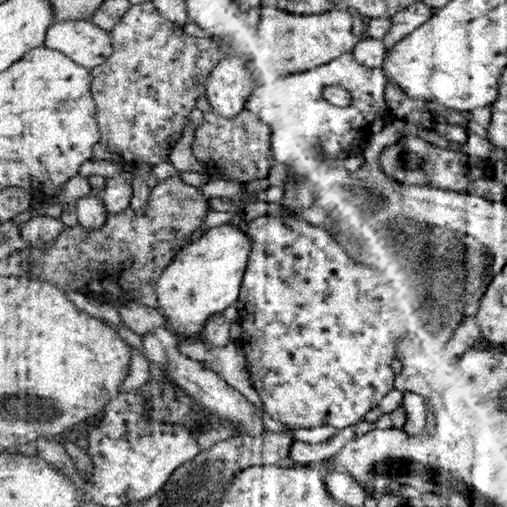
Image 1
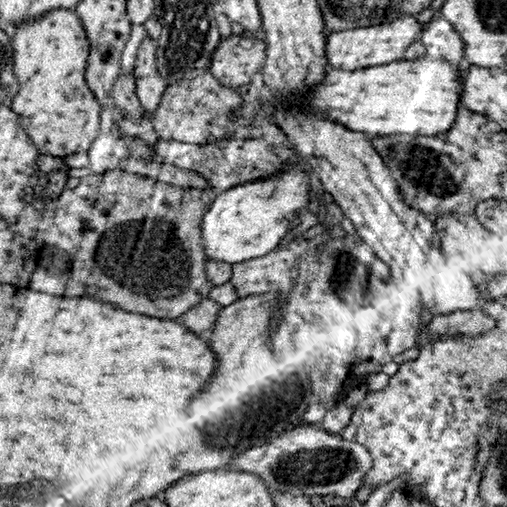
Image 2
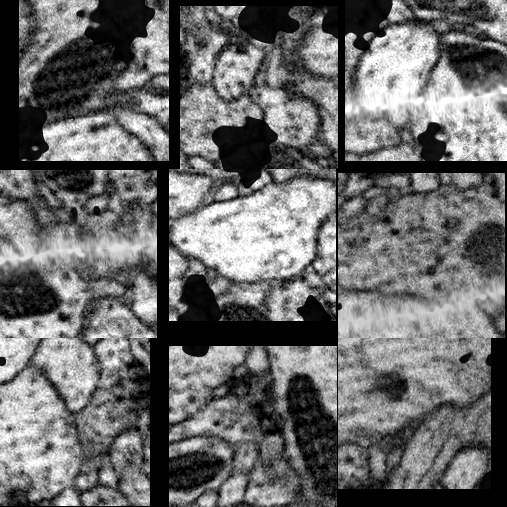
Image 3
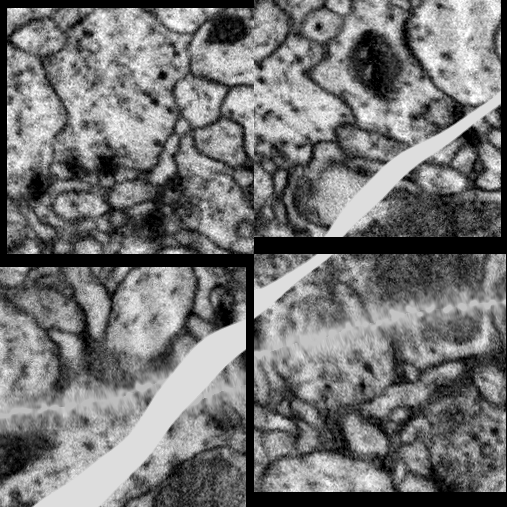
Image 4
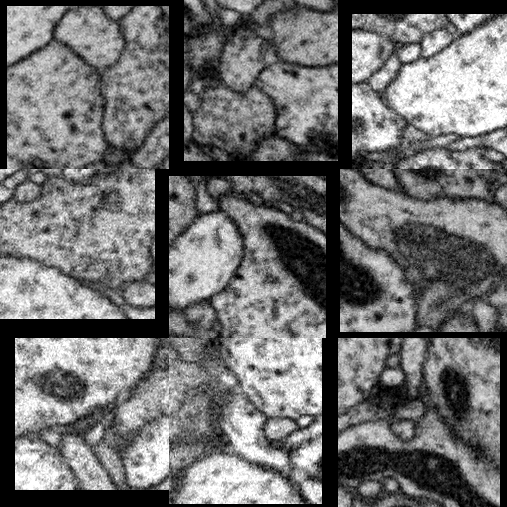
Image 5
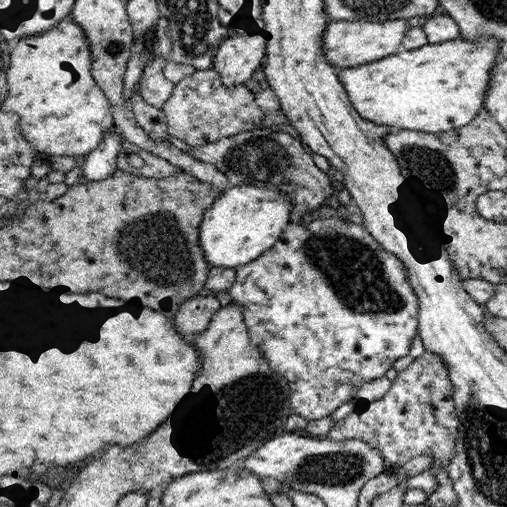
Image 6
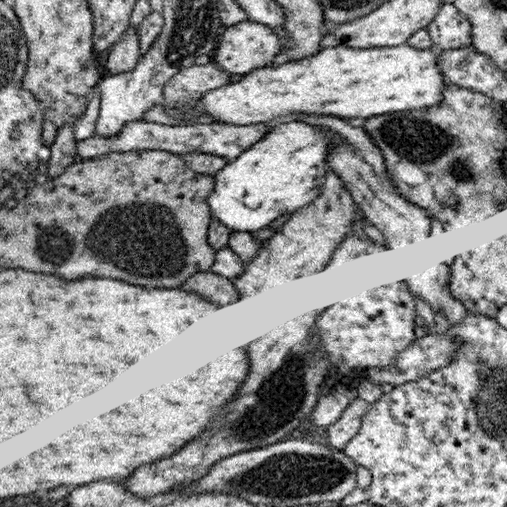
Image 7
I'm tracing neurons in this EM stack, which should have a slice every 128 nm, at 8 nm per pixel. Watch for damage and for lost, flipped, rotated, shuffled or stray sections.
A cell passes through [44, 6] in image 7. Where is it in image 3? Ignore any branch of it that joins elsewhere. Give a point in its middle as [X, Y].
[30, 447]

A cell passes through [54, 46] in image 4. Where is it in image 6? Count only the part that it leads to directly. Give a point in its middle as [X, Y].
[105, 17]

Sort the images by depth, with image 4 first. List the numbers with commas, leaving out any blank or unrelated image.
4, 1, 5, 3, 6, 2, 7

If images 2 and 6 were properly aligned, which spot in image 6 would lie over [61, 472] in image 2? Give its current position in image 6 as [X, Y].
[67, 465]

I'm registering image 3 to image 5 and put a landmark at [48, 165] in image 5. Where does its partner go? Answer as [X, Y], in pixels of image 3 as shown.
[14, 498]

